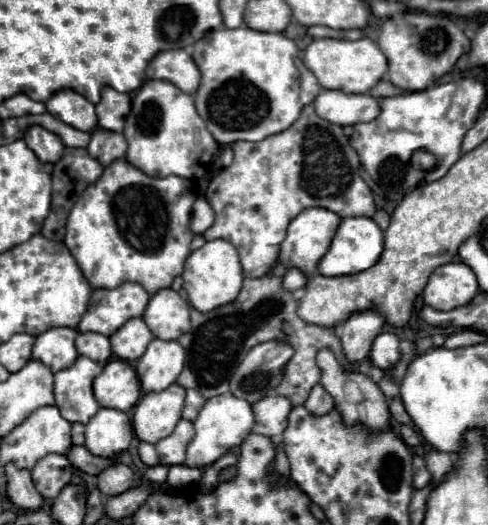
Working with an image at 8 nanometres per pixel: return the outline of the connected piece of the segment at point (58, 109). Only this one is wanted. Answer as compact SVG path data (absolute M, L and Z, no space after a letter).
M61 89L47 101L47 111L61 119L63 123L79 129L79 131L93 131L97 127L95 105L87 101L83 95L75 93L73 89Z

